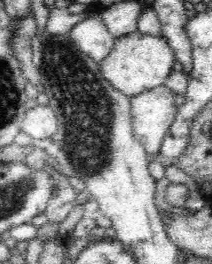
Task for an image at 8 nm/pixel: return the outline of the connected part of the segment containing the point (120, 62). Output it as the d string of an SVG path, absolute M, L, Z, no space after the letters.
M136 30L134 33L116 38L112 51L98 63L102 75L110 85L128 97L141 91L151 90L165 83L174 67L174 50L164 36L146 35Z

